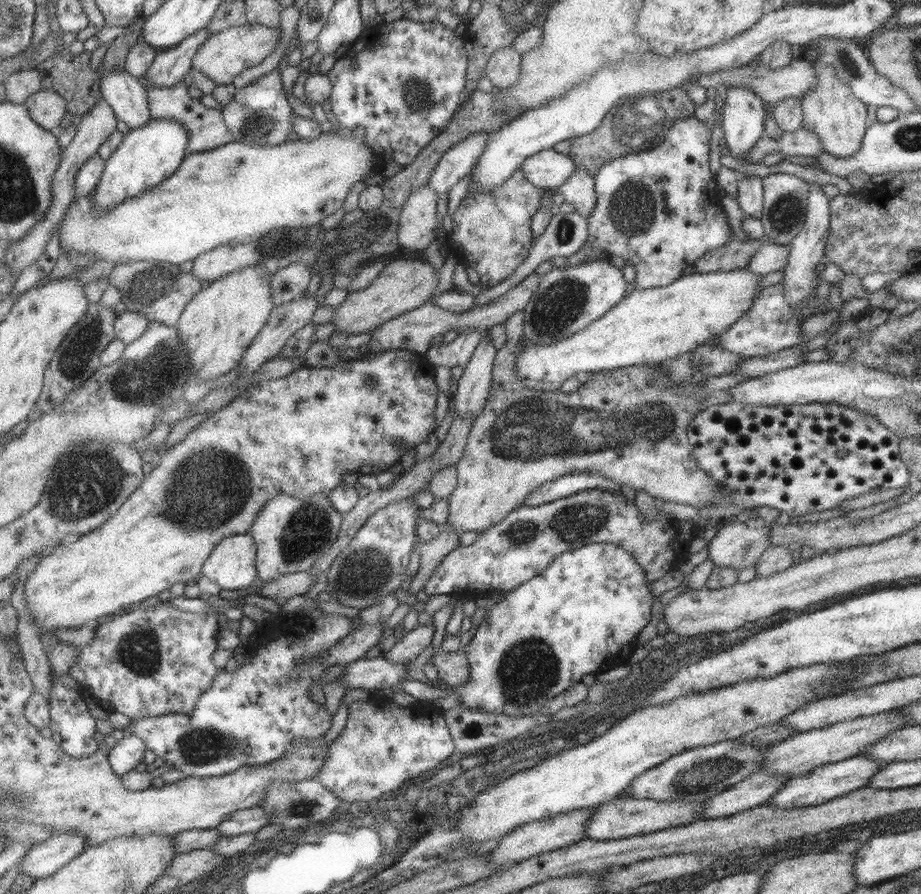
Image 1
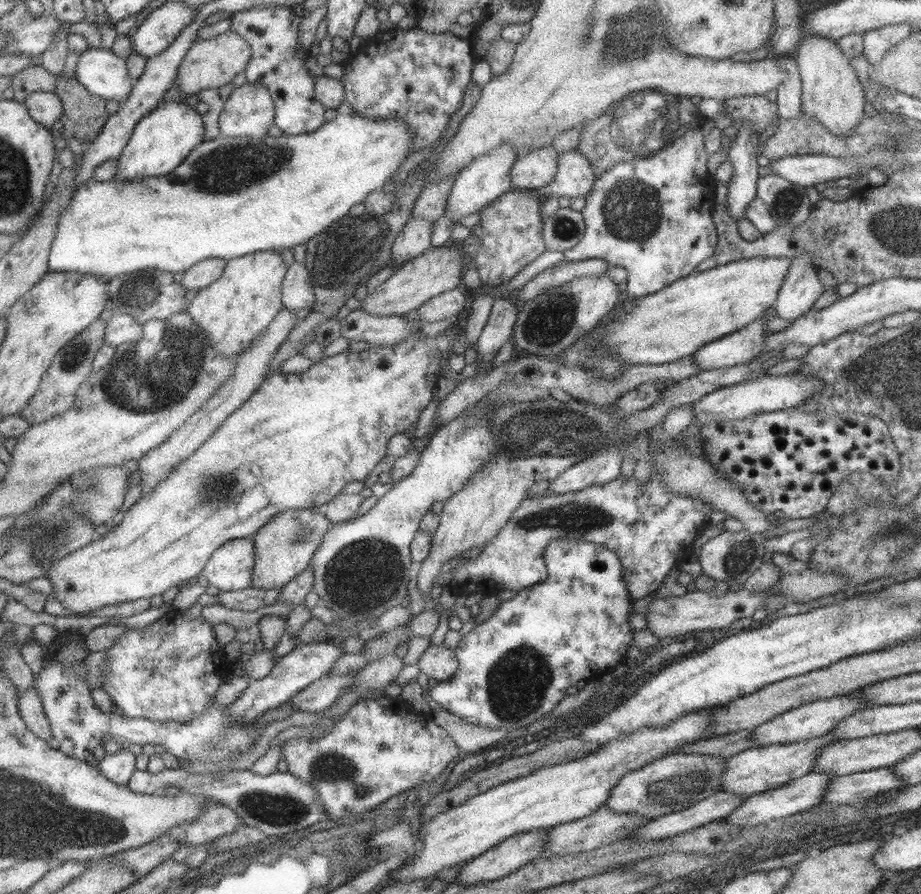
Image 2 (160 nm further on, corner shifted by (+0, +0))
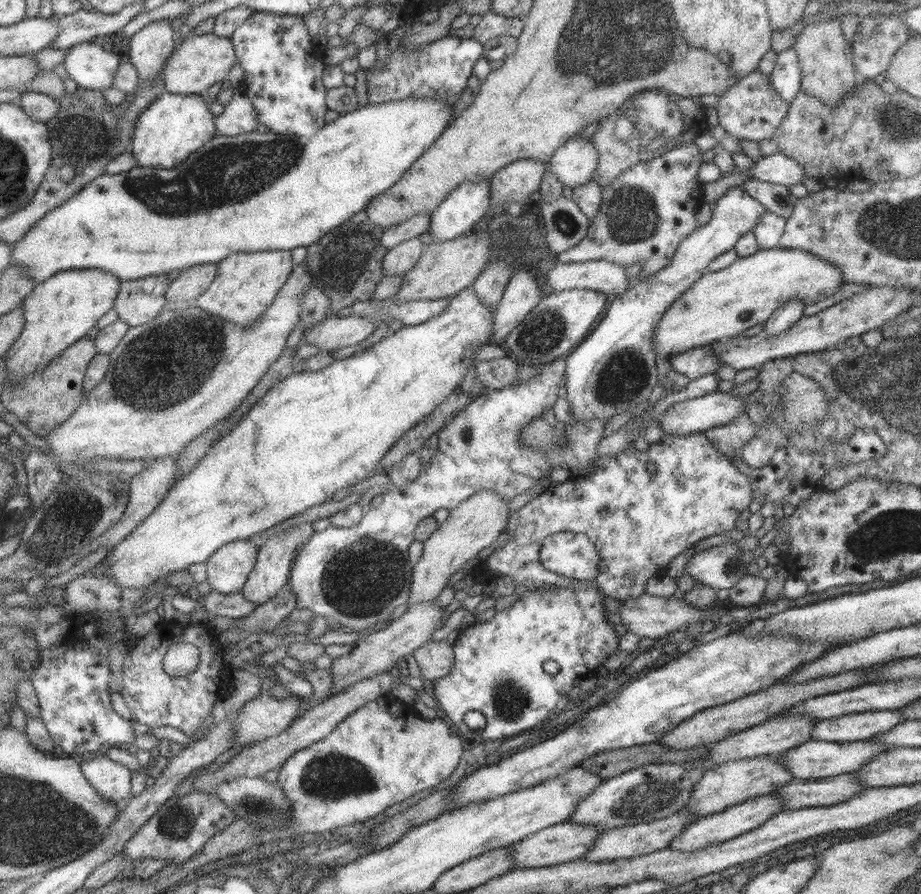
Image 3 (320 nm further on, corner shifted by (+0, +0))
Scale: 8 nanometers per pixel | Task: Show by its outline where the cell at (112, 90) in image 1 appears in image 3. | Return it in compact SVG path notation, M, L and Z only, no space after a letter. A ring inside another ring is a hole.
M82 42L68 49L64 68L81 88L103 91L113 90L116 70L121 64L120 52L103 48L103 44Z

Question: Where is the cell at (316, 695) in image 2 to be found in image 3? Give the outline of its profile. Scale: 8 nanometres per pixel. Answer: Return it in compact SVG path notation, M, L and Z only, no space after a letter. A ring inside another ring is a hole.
M263 690L257 698L246 702L234 718L234 746L250 746L277 736L291 724L302 696L290 693L287 698L279 700Z

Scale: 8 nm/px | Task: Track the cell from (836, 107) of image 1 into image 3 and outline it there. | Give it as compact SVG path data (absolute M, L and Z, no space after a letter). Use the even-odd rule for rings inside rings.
M827 18L805 25L796 36L792 48L800 66L800 90L826 105L836 105L855 85L858 77L854 72L850 44L843 36L840 20Z

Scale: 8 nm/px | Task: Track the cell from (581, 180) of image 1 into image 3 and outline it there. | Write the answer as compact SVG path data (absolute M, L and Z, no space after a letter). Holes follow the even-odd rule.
M574 136L554 151L547 162L547 170L560 180L562 186L572 189L592 179L598 154L591 143L589 138Z

